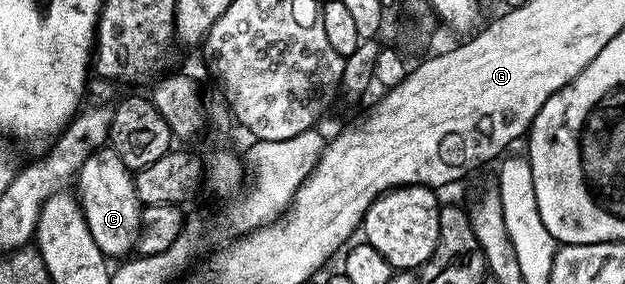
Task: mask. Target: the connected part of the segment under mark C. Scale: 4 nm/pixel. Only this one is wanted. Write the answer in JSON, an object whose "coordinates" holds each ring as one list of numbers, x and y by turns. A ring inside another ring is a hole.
{"coordinates":[[112,148,97,150,75,175,75,193,91,228,93,239,98,248,113,260,132,255,141,238,143,205,137,195,134,179,134,171,129,170,121,155]]}

